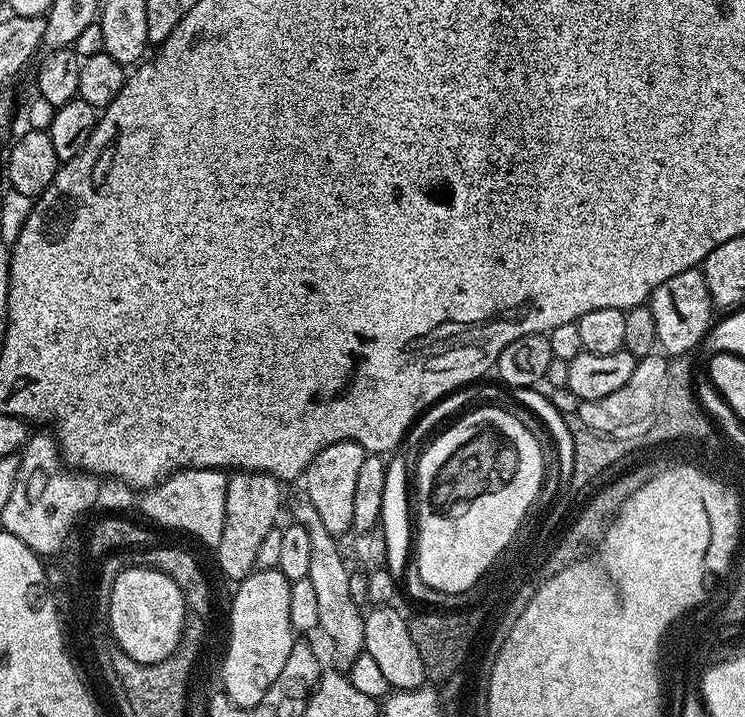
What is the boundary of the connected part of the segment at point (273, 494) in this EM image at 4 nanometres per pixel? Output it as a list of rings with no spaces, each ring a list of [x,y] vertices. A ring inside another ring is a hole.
[[[236,470],[229,475],[226,486],[226,522],[222,526],[222,542],[214,545],[214,552],[216,552],[216,564],[220,567],[221,574],[229,576],[232,582],[244,580],[256,568],[258,546],[262,546],[262,538],[266,538],[271,528],[277,527],[276,515],[280,512],[280,488],[282,488],[281,481],[264,472]]]

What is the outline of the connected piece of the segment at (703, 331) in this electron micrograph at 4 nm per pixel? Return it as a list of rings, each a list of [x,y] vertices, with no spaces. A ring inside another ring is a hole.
[[[699,267],[682,270],[682,274],[674,274],[674,278],[666,278],[662,286],[652,291],[650,307],[654,314],[656,343],[669,357],[691,353],[691,348],[699,349],[714,324],[712,295]]]

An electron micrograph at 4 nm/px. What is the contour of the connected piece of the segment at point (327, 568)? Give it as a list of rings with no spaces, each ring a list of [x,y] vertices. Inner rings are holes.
[[[307,502],[296,508],[295,523],[301,524],[310,534],[310,574],[307,580],[314,582],[314,598],[318,601],[319,631],[332,639],[332,648],[344,666],[352,663],[364,649],[364,616],[352,597],[352,584],[348,581],[348,568],[340,557],[337,537],[331,536],[318,518],[318,510]]]

